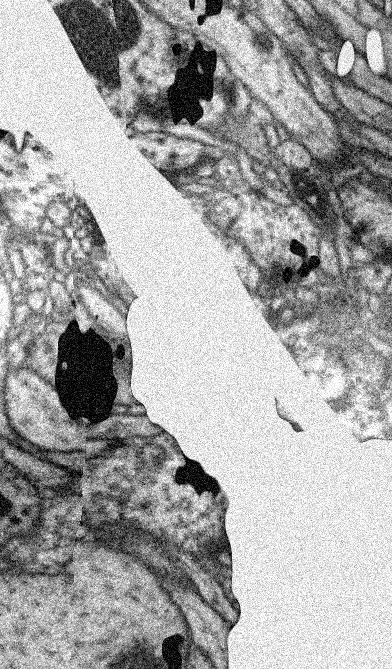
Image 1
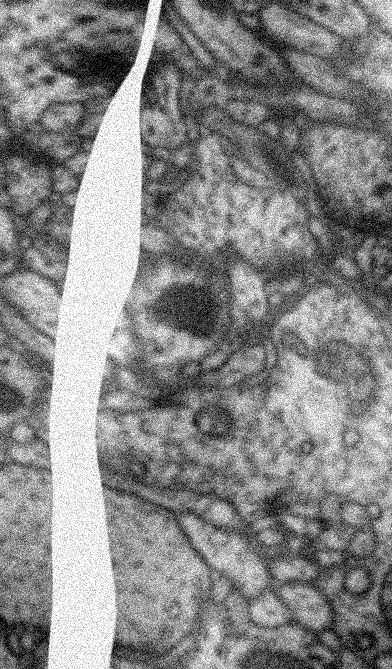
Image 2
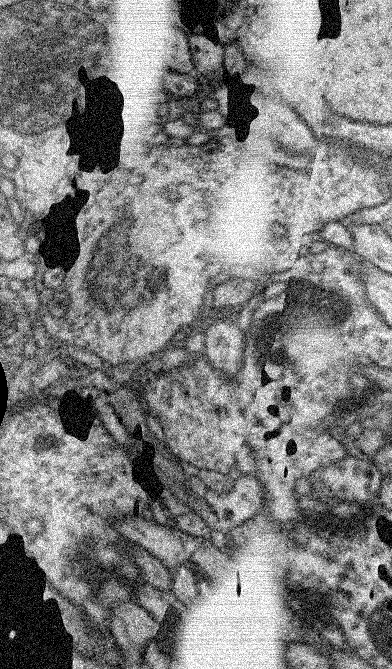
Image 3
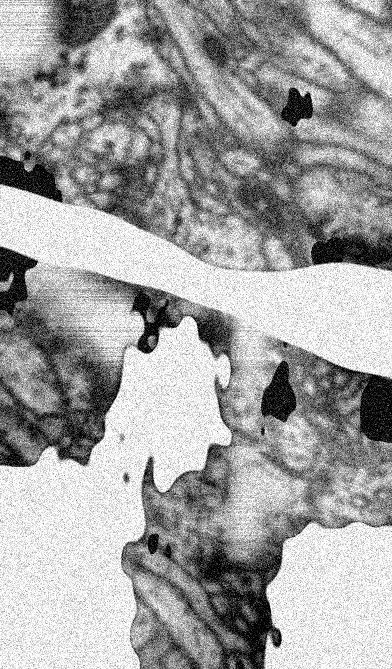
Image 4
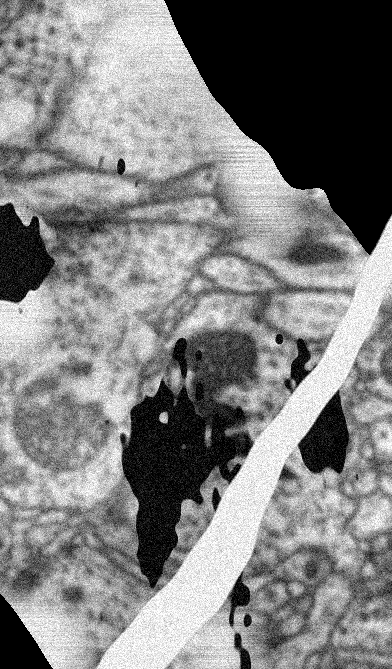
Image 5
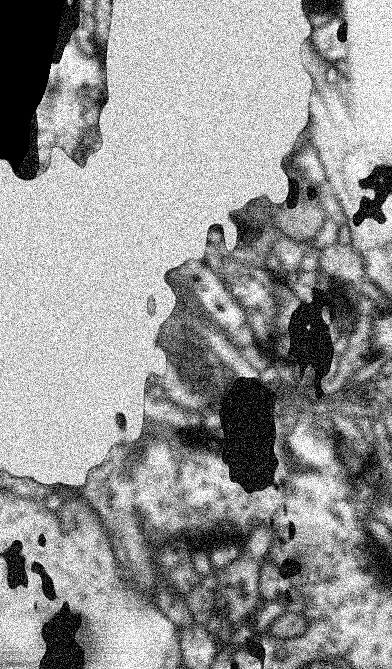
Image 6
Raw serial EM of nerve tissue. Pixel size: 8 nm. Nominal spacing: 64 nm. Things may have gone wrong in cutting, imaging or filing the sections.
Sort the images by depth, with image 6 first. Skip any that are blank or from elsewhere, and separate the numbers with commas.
6, 1, 4, 2, 3, 5

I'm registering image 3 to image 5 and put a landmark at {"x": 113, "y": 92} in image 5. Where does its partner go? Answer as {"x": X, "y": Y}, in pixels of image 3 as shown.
{"x": 367, "y": 21}

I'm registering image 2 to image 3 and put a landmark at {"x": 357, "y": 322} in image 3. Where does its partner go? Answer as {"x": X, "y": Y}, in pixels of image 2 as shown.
{"x": 141, "y": 291}

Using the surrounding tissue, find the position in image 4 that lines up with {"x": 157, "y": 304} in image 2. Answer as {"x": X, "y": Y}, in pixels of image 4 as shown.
{"x": 69, "y": 361}

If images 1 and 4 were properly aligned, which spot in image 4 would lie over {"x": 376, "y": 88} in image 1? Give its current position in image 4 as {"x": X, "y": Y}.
{"x": 339, "y": 82}

